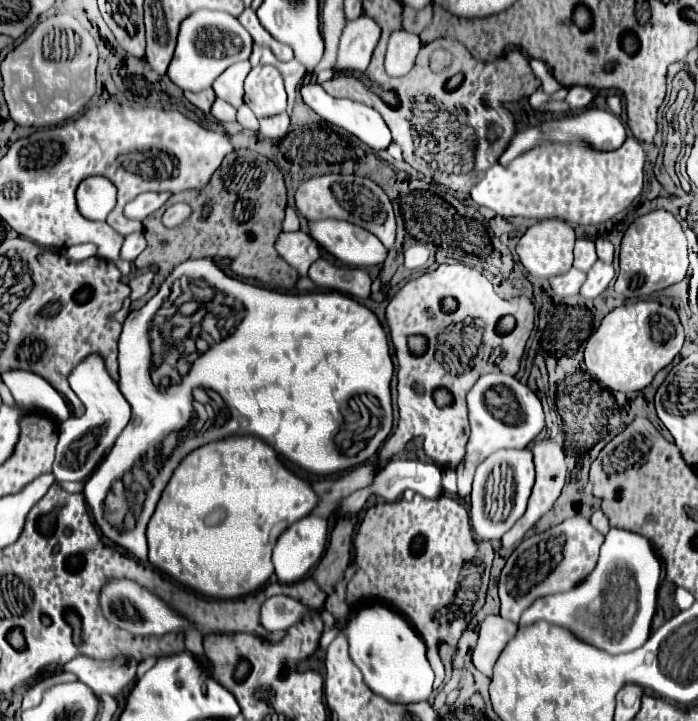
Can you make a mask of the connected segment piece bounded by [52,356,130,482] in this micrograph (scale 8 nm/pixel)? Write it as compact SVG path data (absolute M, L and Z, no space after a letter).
M98 356L86 358L82 364L72 370L68 378L72 390L86 406L82 418L68 418L60 424L60 442L56 448L56 460L52 466L52 474L58 482L82 482L86 480L98 462L104 458L106 448L112 448L120 432L130 420L130 404L124 400L116 382L104 370L104 360Z

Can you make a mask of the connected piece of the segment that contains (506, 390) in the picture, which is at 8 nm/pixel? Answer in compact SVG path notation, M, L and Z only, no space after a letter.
M484 374L478 378L476 386L468 392L468 412L470 412L470 438L466 444L466 456L456 468L458 472L458 494L464 498L470 494L470 484L474 470L490 454L500 448L526 448L544 428L544 410L538 396L520 380L510 374Z

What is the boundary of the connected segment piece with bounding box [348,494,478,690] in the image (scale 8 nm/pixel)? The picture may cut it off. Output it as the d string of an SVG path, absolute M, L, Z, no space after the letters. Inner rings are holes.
M416 494L412 502L376 504L366 510L362 520L354 536L356 572L348 582L348 604L376 596L386 605L389 603L403 614L410 614L412 626L426 644L428 662L434 662L434 688L438 690L444 680L438 644L448 638L438 632L436 612L454 604L460 570L478 556L478 544L468 524L468 510L448 496L430 500ZM430 654L434 654L434 658L430 658Z

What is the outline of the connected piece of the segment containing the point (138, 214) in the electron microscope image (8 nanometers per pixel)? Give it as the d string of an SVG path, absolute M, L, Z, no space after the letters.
M146 192L146 194L140 194L138 198L134 198L132 202L128 202L124 206L124 216L132 218L132 220L144 220L146 216L150 216L152 212L162 208L168 202L170 196L172 196L172 192Z

